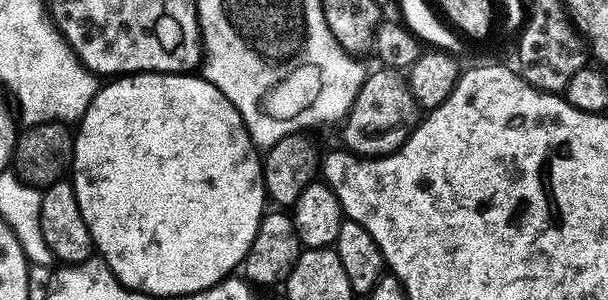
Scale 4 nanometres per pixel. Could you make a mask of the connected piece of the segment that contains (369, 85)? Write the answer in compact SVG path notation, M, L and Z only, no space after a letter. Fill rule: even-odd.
M379 68L367 75L348 110L348 117L343 119L344 142L351 153L366 158L374 158L385 154L392 154L399 150L404 141L416 131L422 118L421 107L416 105L412 90L408 86L408 79L399 70Z

